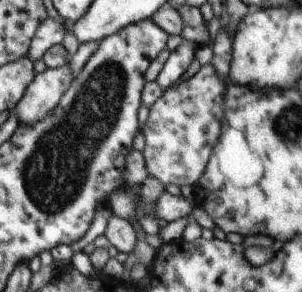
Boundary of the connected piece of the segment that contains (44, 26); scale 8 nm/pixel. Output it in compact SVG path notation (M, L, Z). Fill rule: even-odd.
M46 18L38 26L38 30L36 30L36 34L34 34L34 38L31 40L27 57L33 61L43 58L47 50L61 44L64 40L66 26L72 25L71 21L60 22L58 18Z

